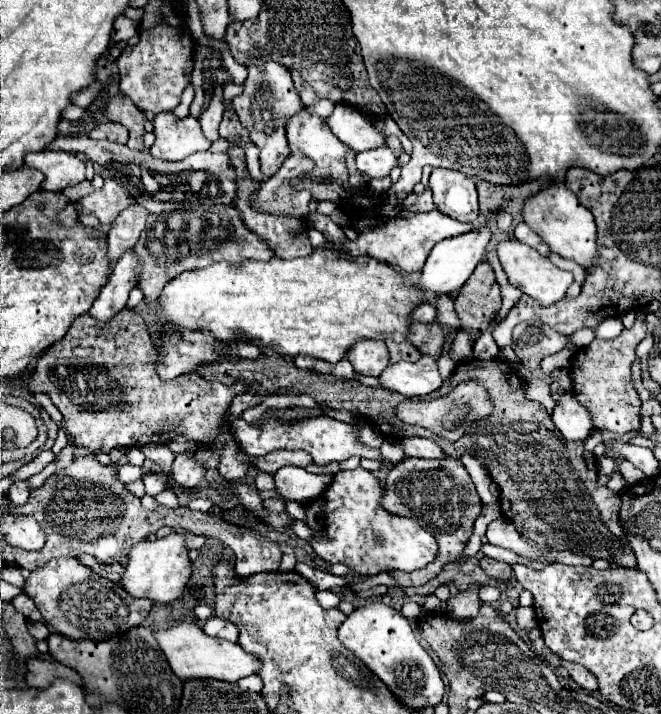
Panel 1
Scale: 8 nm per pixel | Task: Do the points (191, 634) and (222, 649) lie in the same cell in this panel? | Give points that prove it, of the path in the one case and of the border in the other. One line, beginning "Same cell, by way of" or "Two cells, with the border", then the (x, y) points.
Same cell, by way of (207, 649)

